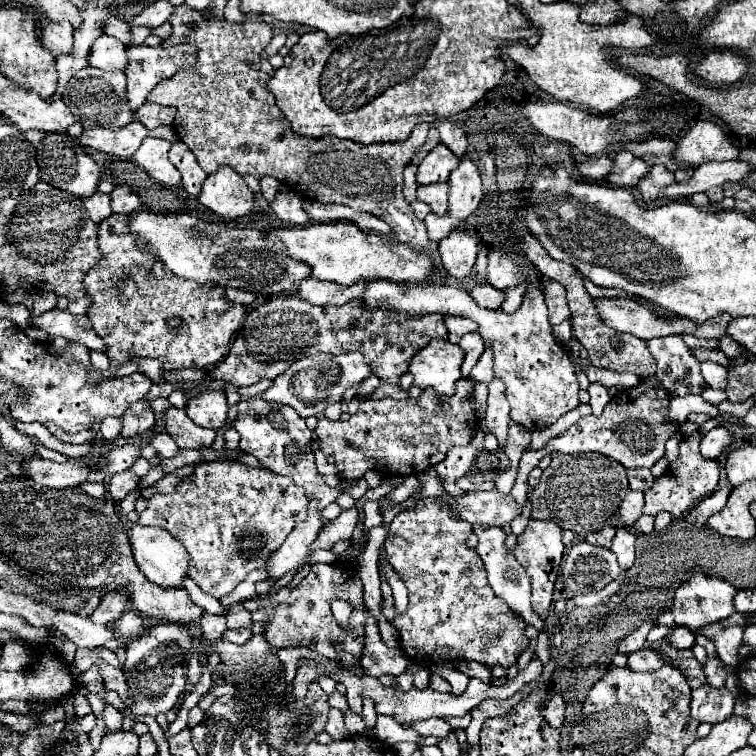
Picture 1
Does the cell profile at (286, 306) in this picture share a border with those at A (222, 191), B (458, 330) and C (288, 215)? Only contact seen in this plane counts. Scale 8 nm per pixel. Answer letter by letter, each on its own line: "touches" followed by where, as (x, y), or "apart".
A: apart
B: touches (445, 327)
C: apart

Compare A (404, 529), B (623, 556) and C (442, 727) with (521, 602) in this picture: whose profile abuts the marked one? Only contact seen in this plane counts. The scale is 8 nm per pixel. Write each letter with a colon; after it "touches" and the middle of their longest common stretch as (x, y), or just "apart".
A: touches (493, 589)
B: apart
C: apart

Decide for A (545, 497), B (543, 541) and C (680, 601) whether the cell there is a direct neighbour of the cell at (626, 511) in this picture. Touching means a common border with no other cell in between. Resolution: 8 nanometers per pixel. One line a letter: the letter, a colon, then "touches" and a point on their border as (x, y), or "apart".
A: touches (621, 503)
B: apart
C: apart

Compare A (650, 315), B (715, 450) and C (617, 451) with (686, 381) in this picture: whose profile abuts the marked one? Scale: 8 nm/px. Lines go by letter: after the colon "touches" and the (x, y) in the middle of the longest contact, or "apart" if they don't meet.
A: touches (663, 336)
B: apart
C: touches (663, 385)

